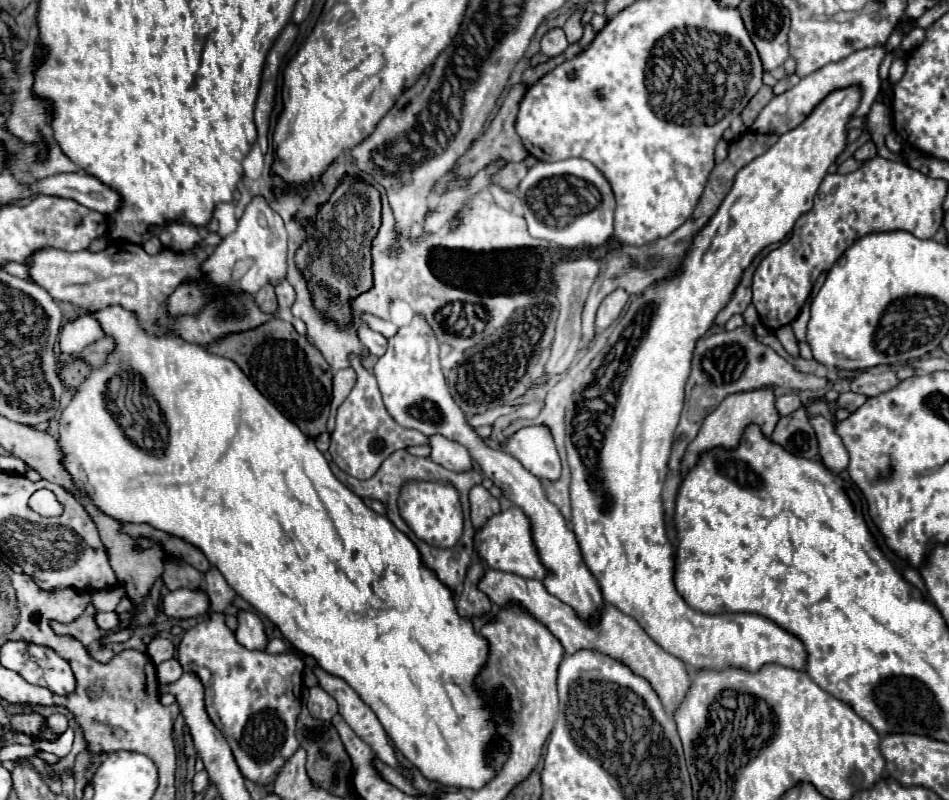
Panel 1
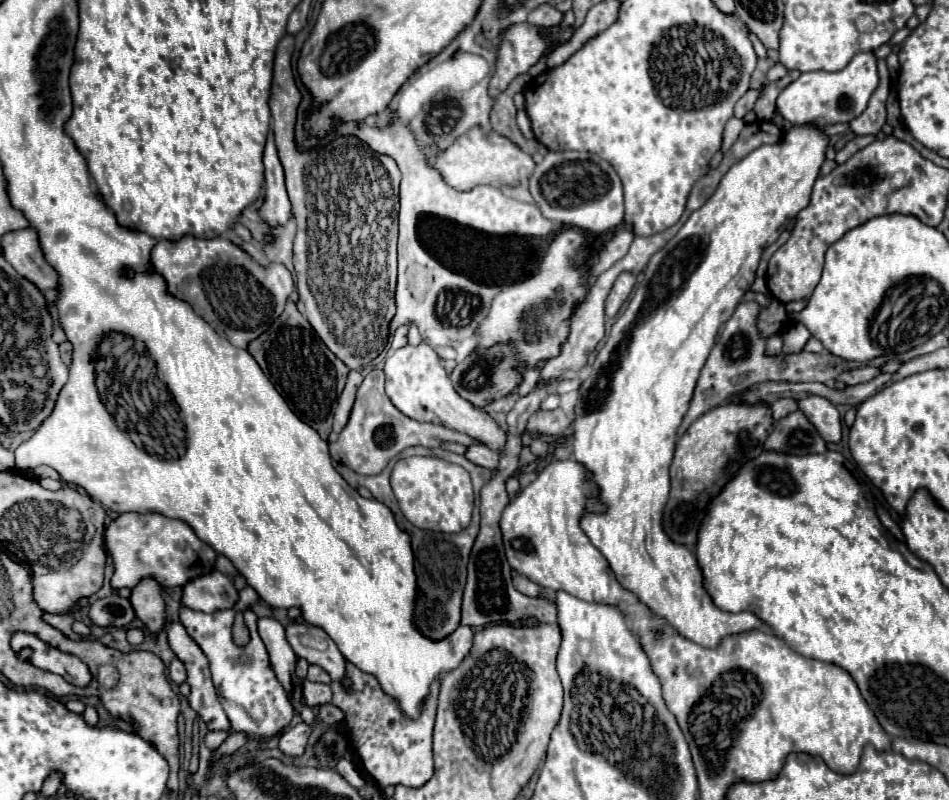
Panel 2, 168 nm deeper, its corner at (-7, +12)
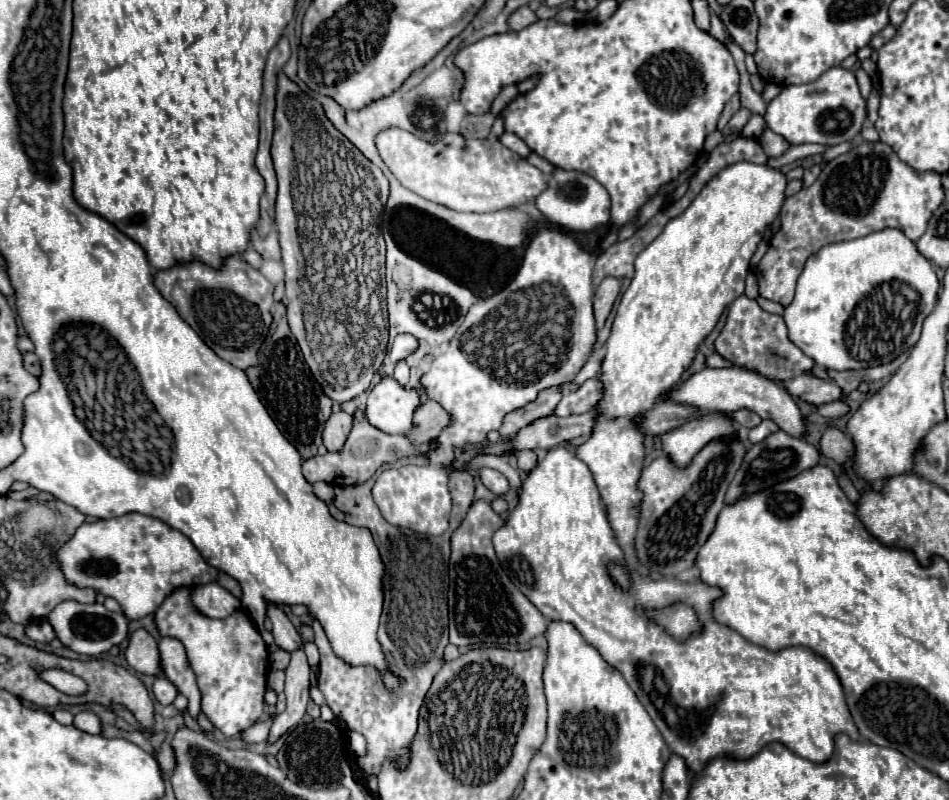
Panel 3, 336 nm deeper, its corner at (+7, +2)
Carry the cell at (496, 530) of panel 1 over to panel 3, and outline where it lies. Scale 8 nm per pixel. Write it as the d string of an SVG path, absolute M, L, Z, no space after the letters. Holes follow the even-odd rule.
M551 449L547 457L527 475L519 493L519 503L509 513L507 521L495 531L493 545L511 583L547 619L575 623L585 641L591 643L611 667L623 673L625 681L651 715L671 753L681 755L691 773L697 775L697 771L701 771L709 759L717 759L717 755L751 759L757 755L757 751L761 751L761 747L769 743L783 743L803 759L825 763L829 761L829 755L833 755L833 743L839 733L849 735L853 741L861 739L853 719L849 717L851 713L845 703L843 687L833 667L809 649L789 647L771 653L759 645L749 643L737 631L719 625L711 617L711 603L721 597L719 589L701 581L691 585L679 579L651 579L635 575L633 589L629 593L621 591L607 573L605 563L623 563L623 551L615 541L613 529L609 527L607 513L589 467L579 461L571 449ZM675 601L691 605L705 625L699 635L689 637L685 643L675 641L659 625L639 613L639 607L659 609Z

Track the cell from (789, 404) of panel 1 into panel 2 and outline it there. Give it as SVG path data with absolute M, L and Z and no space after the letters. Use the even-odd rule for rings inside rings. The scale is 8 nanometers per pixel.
M779 399L779 401L775 401L775 403L771 405L771 413L773 413L773 419L775 419L775 421L783 419L785 415L793 413L795 409L797 409L797 401L795 401L795 399Z

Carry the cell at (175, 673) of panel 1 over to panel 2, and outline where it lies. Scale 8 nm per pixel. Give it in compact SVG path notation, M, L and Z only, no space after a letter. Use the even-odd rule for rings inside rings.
M173 659L173 661L171 661L171 665L169 665L169 677L171 677L171 681L173 681L175 685L181 685L181 683L187 679L185 667L183 667L183 663L181 663L179 659Z

